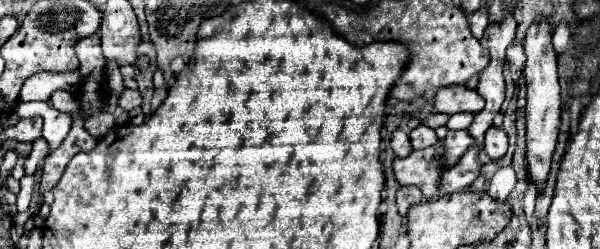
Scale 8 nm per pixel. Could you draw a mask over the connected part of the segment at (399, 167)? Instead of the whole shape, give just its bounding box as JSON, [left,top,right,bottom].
[392,142,442,200]

